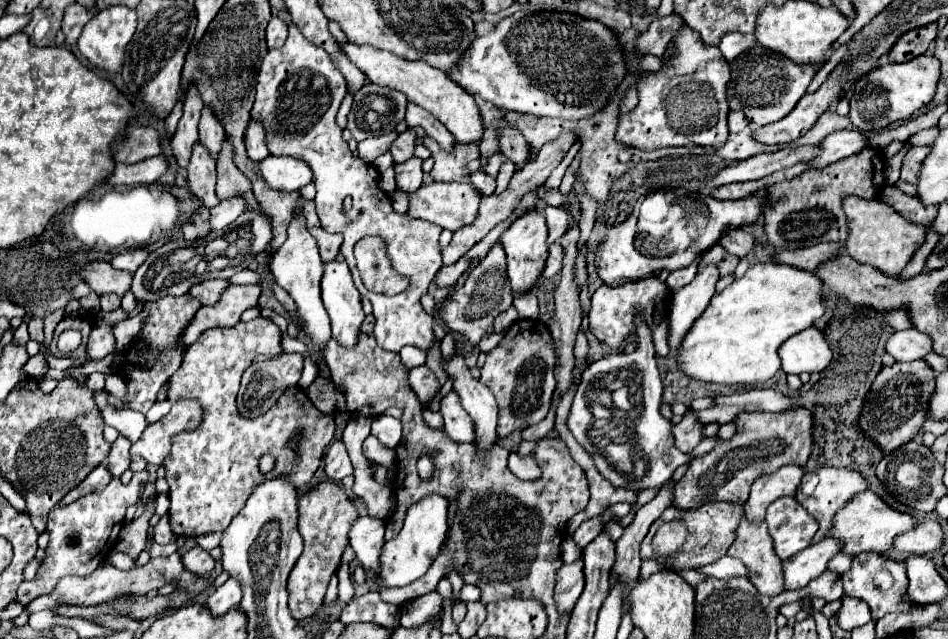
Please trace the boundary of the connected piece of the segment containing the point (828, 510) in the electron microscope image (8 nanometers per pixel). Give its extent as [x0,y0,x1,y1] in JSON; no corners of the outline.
[796,467,868,543]

